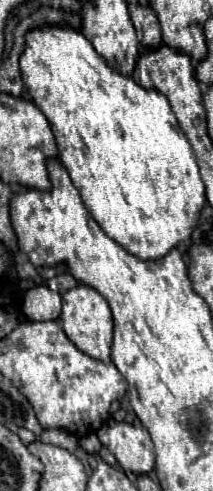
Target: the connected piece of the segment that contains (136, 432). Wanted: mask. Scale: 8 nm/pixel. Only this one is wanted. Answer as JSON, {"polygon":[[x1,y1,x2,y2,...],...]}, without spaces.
{"polygon":[[108,419,98,431,98,437,100,443,112,451,124,471,146,475,154,469,154,445,144,427]]}

